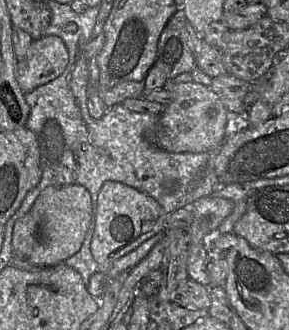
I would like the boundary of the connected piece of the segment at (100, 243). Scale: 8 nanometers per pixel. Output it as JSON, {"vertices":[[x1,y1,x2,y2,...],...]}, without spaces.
{"vertices":[[106,181,98,195,91,253,99,265,100,273,105,274,119,258,156,234,165,233,170,229,186,230,189,234,192,221,193,213,187,208,168,213,145,192,121,182]]}

